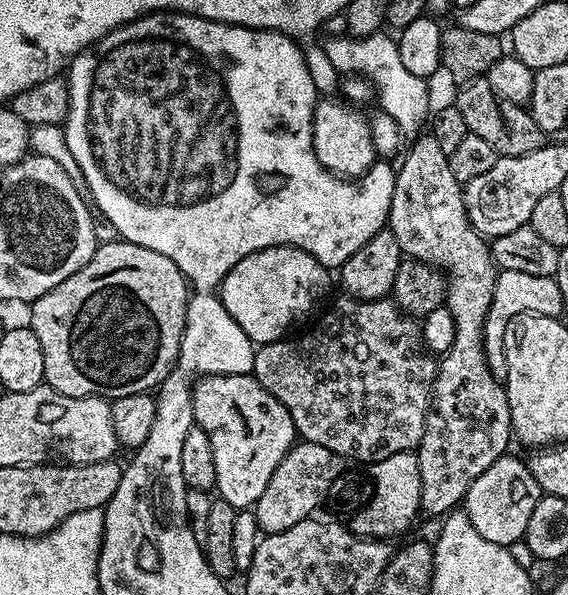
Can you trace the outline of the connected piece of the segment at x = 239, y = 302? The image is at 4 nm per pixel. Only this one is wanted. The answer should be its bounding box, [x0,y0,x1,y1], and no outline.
[221,244,331,346]

